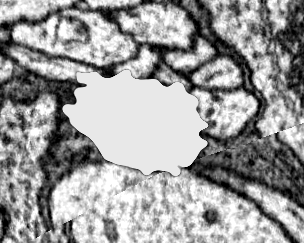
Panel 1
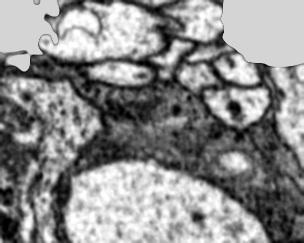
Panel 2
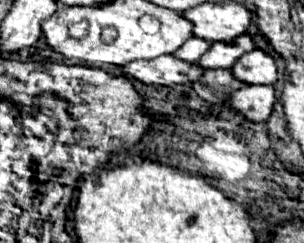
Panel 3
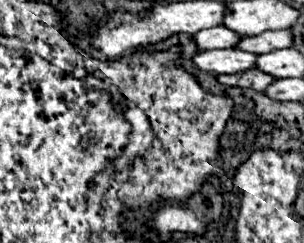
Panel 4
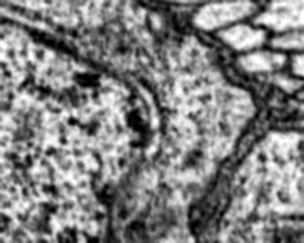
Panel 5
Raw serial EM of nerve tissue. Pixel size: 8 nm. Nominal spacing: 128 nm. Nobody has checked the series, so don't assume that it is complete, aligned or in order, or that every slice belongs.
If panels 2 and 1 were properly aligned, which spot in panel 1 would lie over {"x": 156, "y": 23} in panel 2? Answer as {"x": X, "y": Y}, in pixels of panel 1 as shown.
{"x": 146, "y": 31}

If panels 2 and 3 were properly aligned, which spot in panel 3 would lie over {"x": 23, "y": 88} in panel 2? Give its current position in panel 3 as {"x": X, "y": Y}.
{"x": 19, "y": 91}

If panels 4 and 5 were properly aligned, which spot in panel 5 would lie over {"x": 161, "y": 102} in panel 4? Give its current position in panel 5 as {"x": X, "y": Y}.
{"x": 167, "y": 105}

